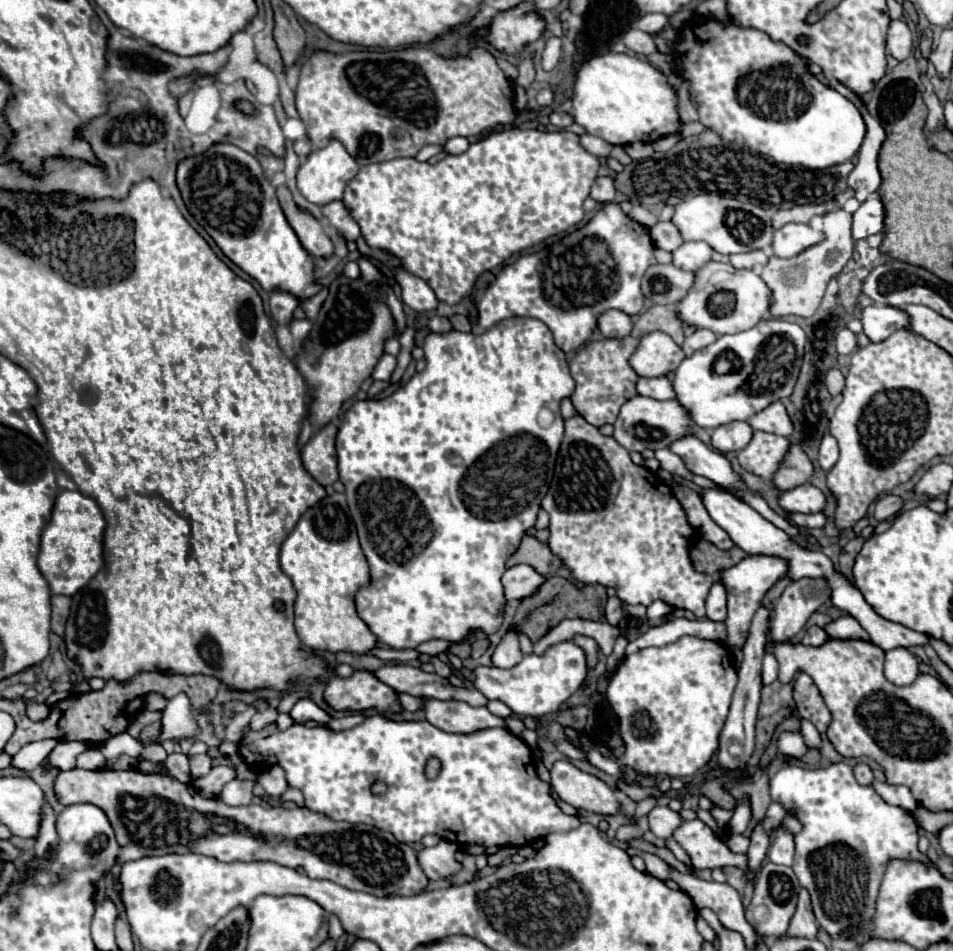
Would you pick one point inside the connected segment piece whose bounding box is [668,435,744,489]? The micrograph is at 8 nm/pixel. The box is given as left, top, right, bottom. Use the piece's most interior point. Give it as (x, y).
(700, 459)

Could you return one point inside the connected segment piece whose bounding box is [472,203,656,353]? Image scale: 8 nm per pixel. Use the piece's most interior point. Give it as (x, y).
(567, 285)

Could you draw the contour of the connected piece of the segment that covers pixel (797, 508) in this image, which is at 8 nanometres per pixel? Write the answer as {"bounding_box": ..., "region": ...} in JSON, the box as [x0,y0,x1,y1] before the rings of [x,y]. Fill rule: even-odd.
{"bounding_box":[778,483,826,513],"region":[[[810,483],[784,491],[778,497],[778,507],[784,513],[818,513],[824,509],[824,505],[826,505],[824,493]]]}

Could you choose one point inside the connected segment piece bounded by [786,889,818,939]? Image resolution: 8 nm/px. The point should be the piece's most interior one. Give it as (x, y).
(803, 924)

